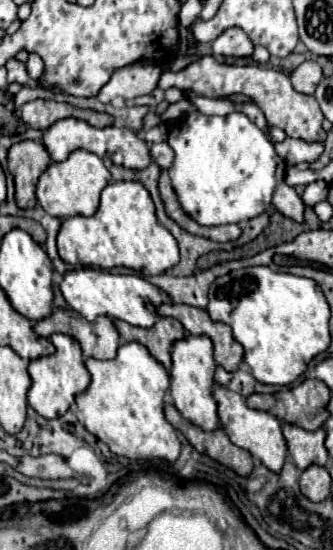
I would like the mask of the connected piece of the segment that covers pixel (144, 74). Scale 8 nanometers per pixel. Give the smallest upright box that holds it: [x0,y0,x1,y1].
[98,62,162,104]

